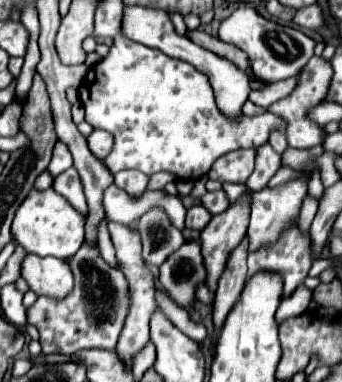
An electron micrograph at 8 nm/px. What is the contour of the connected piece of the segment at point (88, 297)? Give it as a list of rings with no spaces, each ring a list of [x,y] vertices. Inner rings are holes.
[[[83,242],[81,250],[73,254],[73,258],[67,258],[67,262],[75,278],[73,292],[67,294],[63,302],[39,296],[27,314],[27,322],[39,330],[43,354],[73,354],[85,348],[113,350],[129,312],[129,286],[125,286],[125,274],[109,266],[101,258],[99,248],[87,242]]]

